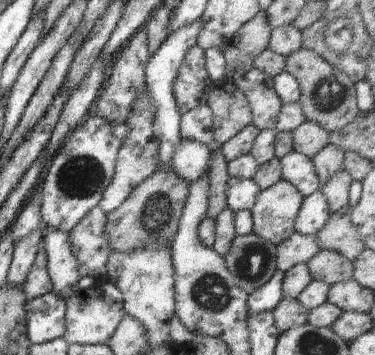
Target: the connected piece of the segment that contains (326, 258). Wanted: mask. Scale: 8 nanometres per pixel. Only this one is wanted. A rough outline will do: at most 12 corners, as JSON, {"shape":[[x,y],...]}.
{"shape":[[321,249],[307,263],[313,280],[329,286],[353,280],[354,265]]}

